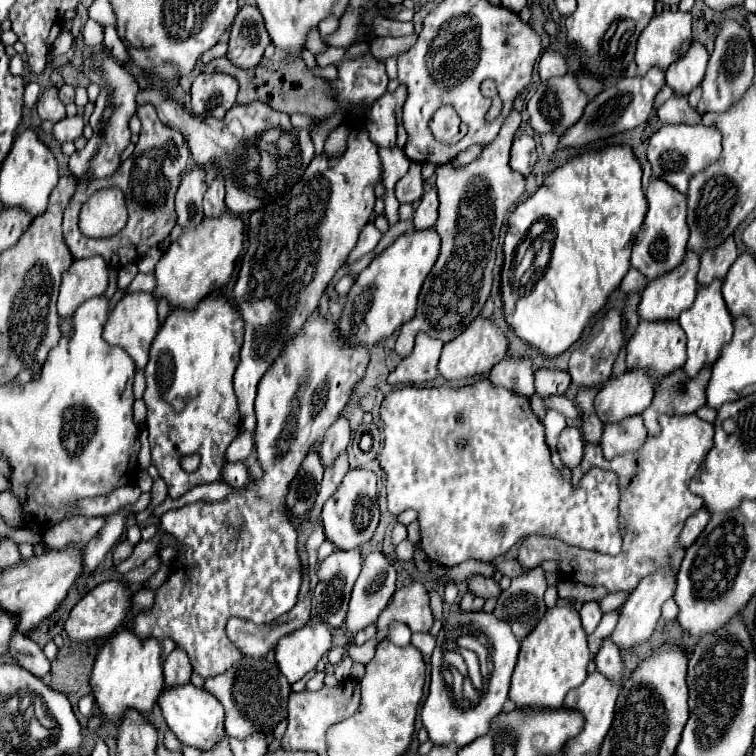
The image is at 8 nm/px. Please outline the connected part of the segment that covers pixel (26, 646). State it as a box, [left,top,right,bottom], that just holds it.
[9,632,49,678]

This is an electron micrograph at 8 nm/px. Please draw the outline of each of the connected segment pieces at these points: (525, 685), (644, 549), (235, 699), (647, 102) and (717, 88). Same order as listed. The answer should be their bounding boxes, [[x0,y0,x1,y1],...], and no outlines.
[[509,606,591,708],[519,414,713,594],[205,658,291,736],[559,68,665,148],[697,20,755,114]]

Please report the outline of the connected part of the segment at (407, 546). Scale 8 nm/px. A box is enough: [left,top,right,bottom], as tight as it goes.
[395,540,415,560]

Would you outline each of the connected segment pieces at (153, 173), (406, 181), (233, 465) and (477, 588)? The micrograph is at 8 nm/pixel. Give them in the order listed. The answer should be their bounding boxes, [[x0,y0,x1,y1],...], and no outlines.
[[63,120,189,268],[395,162,423,204],[223,462,251,488],[467,576,501,600]]

